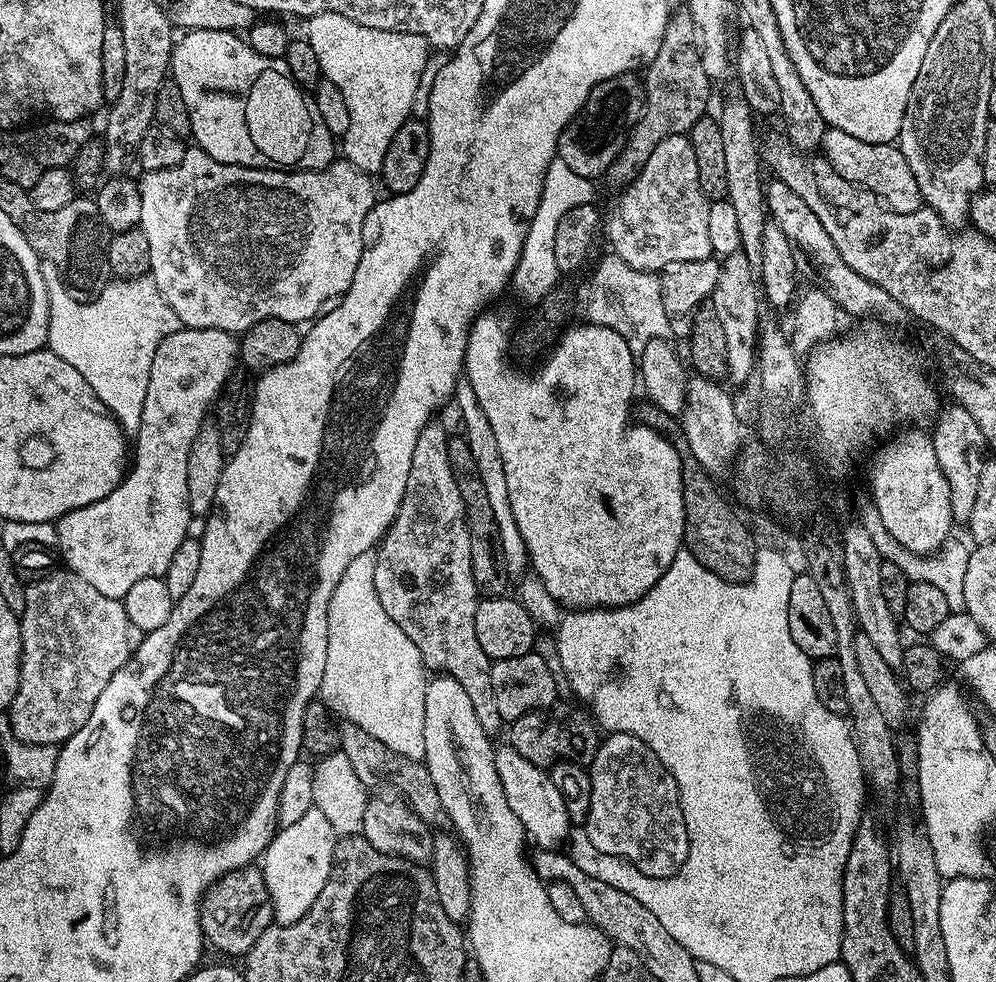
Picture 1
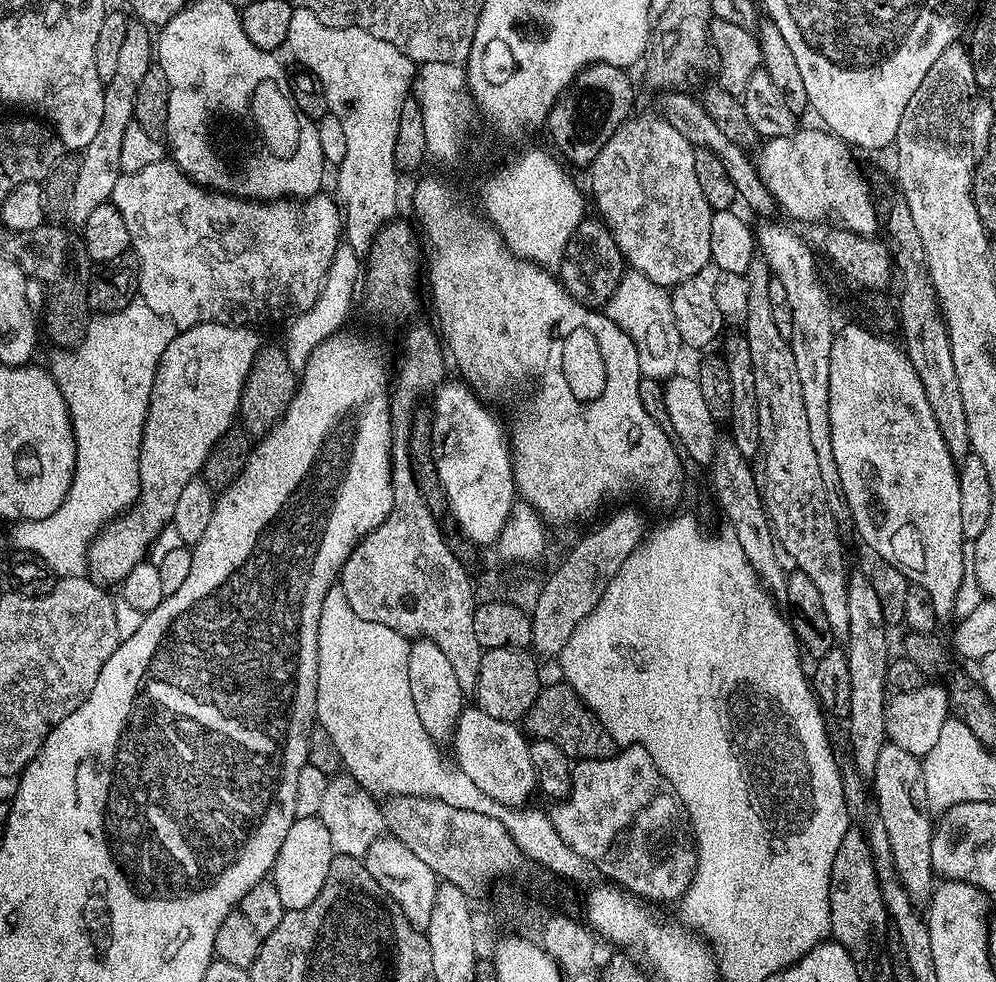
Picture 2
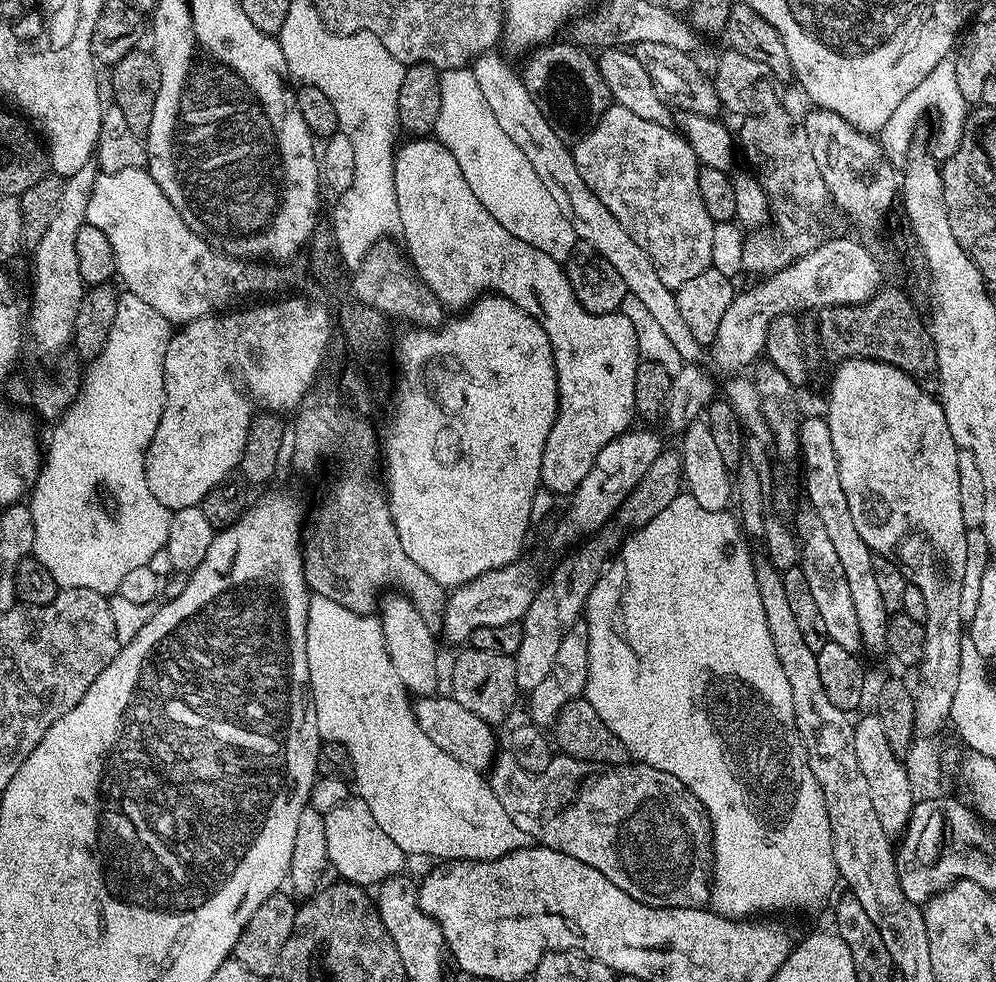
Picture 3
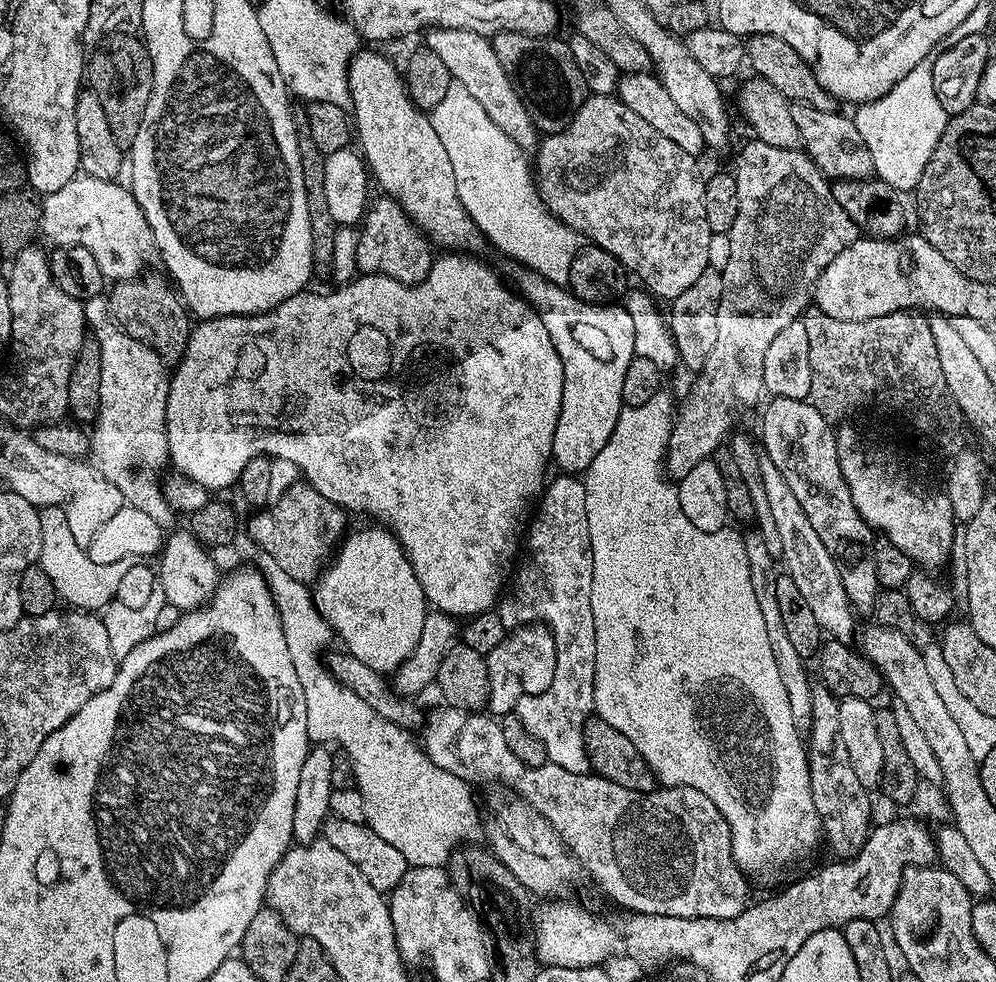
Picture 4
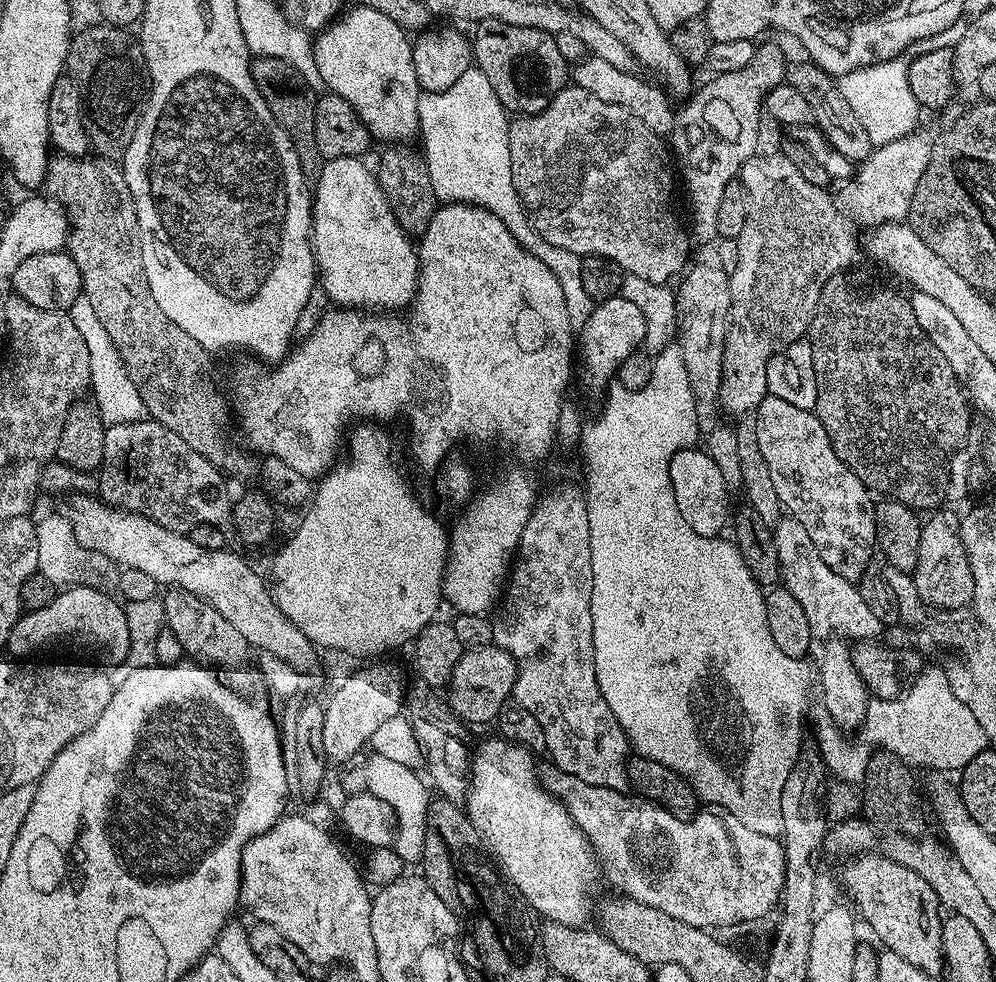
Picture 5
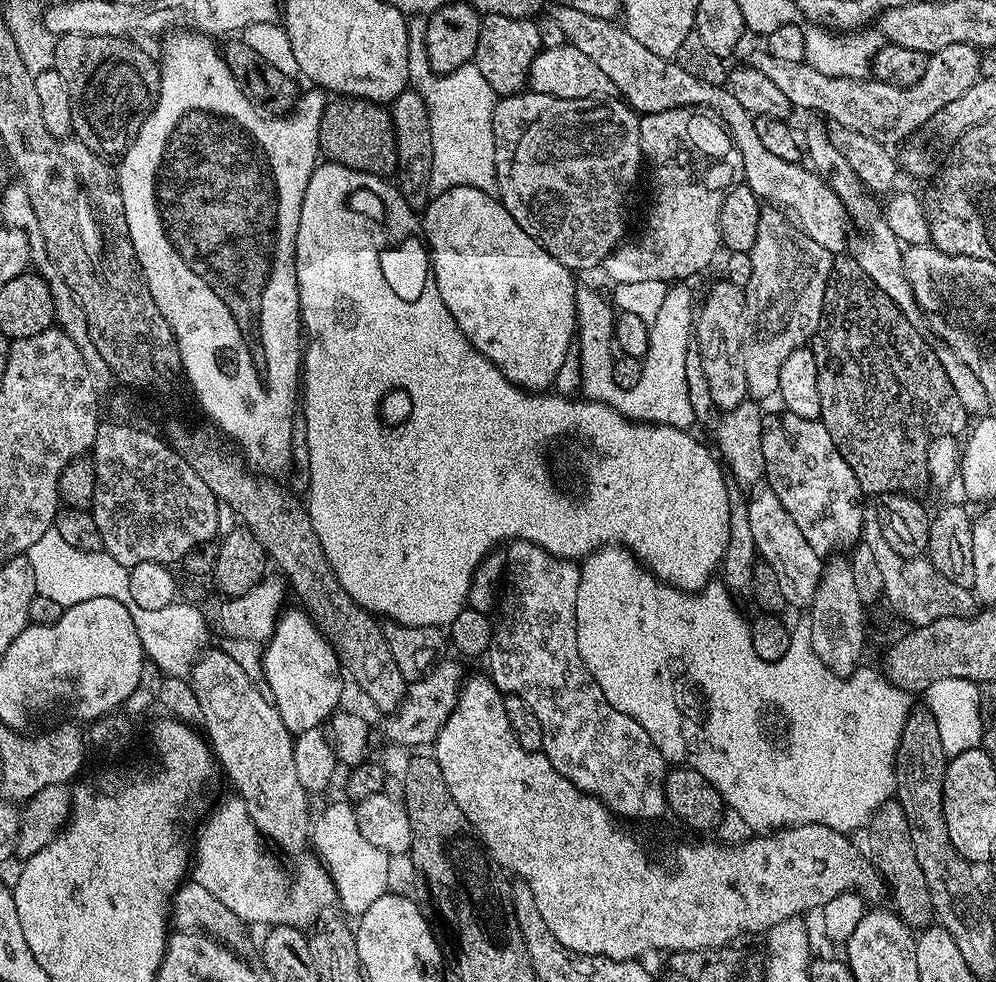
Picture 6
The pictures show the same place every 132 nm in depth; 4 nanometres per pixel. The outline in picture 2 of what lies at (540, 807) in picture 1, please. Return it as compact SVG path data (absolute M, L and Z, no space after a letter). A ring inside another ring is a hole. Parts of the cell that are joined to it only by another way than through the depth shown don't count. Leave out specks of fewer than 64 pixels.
M468 706L456 719L456 728L452 732L450 747L452 747L453 754L456 755L455 767L460 768L462 774L466 774L466 778L470 778L470 782L474 782L474 786L478 786L478 790L482 790L482 794L486 794L486 798L504 804L507 808L520 810L531 801L528 799L531 798L532 791L535 793L538 788L534 764L530 762L528 753L529 743L529 737L513 721L490 718L490 714L486 714L481 708Z

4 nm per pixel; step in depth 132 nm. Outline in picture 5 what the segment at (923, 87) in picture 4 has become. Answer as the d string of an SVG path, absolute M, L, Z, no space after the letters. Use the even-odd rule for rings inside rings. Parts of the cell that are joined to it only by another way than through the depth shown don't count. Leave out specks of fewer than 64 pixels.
M901 54L893 60L883 60L854 72L847 72L836 80L842 98L854 110L858 122L862 122L866 134L870 134L873 146L883 146L903 136L911 136L917 131L916 123L920 120L922 109L918 98L910 90L908 81L908 56Z

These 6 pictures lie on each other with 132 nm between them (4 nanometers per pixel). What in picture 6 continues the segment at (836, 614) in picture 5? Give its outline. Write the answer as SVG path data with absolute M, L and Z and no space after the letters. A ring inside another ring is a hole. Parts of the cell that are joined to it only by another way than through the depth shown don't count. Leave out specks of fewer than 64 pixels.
M761 487L756 494L756 497L753 495L749 499L748 509L750 510L750 530L754 534L754 546L759 559L769 564L777 574L786 604L792 608L807 609L812 599L816 597L816 588L820 585L821 576L824 575L825 561L816 553L814 546L806 542L802 530L798 530L794 518L790 518L786 506L778 502L772 488Z

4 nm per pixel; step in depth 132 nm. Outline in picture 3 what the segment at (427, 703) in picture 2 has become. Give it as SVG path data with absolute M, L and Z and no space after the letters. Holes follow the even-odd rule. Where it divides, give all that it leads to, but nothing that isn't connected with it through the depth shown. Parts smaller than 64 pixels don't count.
M392 594L378 612L378 619L384 635L386 654L390 654L390 662L394 662L394 670L398 678L417 697L431 696L436 688L436 640L432 637L429 621L424 619L412 601L403 594Z

